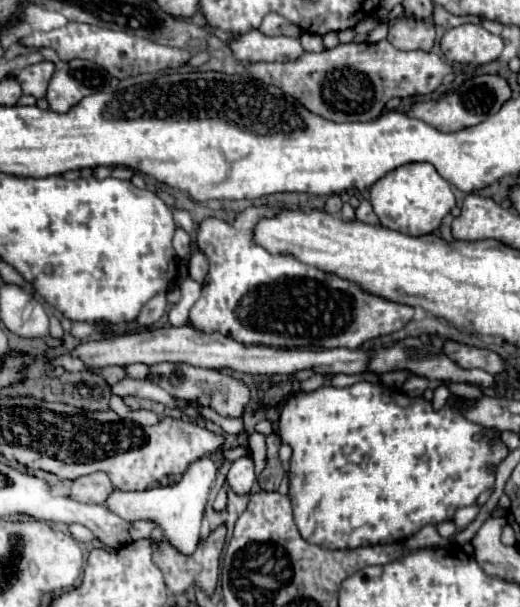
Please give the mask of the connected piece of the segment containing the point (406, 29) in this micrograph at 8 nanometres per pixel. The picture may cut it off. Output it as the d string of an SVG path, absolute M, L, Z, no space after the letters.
M403 17L393 21L393 25L389 27L387 41L393 47L399 47L401 51L413 51L413 49L431 51L435 45L435 27L431 21L425 19Z

